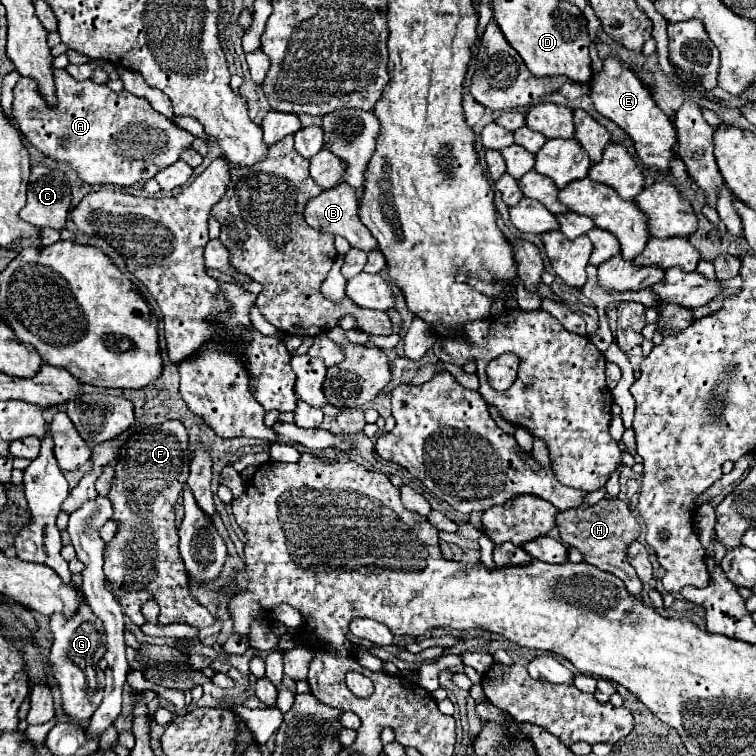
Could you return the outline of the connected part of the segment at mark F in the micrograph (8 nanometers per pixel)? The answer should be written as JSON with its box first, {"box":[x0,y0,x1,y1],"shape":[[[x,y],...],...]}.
{"box":[105,420,215,629],"shape":[[[171,420],[159,426],[143,428],[139,434],[133,434],[125,446],[119,450],[117,466],[115,466],[115,478],[109,492],[109,498],[113,502],[113,520],[121,524],[119,532],[111,542],[105,546],[105,578],[117,592],[117,600],[123,606],[125,614],[131,620],[145,622],[141,606],[147,600],[155,600],[161,608],[158,621],[163,624],[187,624],[197,626],[199,629],[211,626],[215,618],[209,614],[207,608],[203,608],[189,592],[187,586],[187,574],[185,566],[181,562],[179,550],[177,550],[177,528],[175,528],[175,512],[173,506],[189,478],[189,462],[191,462],[191,450],[187,442],[187,430],[179,420]]]}

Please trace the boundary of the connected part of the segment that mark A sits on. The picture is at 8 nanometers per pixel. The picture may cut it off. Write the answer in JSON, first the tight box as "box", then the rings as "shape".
{"box":[13,68,193,186],"shape":[[[53,68],[53,80],[57,104],[49,104],[39,94],[33,78],[19,78],[13,88],[13,120],[35,148],[73,166],[87,184],[131,186],[139,180],[151,180],[159,170],[177,162],[179,154],[193,142],[187,130],[171,124],[145,98],[125,90],[113,92],[107,84],[95,84],[93,80],[75,80],[59,68]]]}

